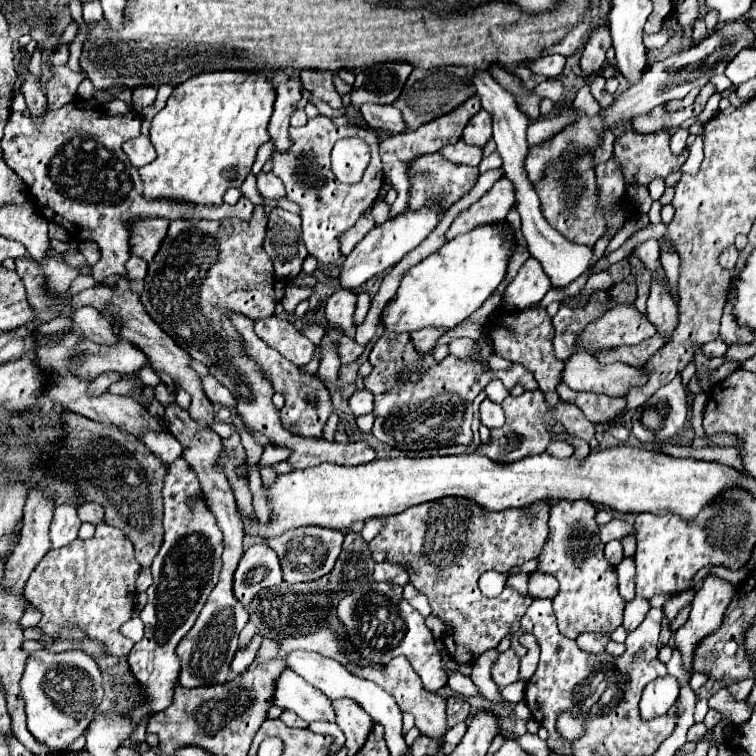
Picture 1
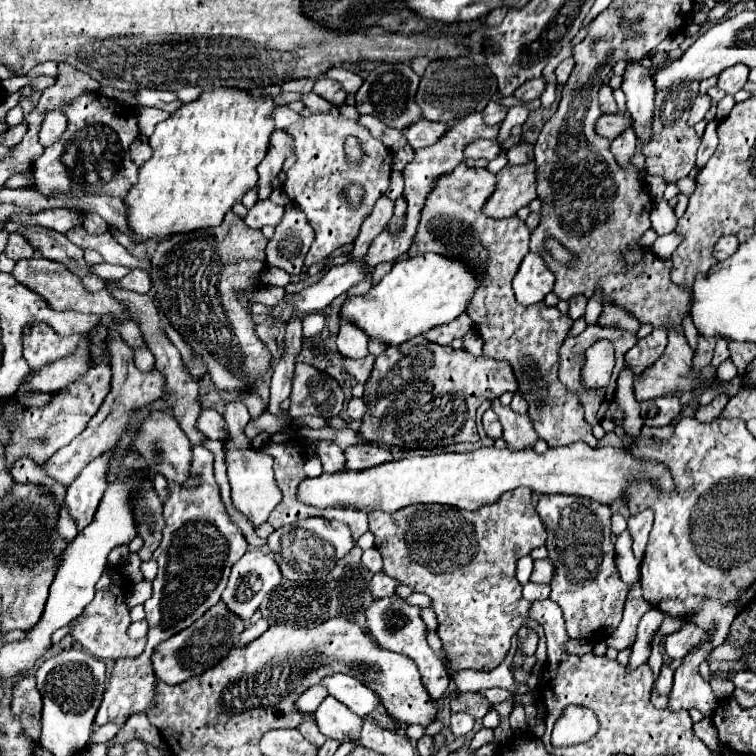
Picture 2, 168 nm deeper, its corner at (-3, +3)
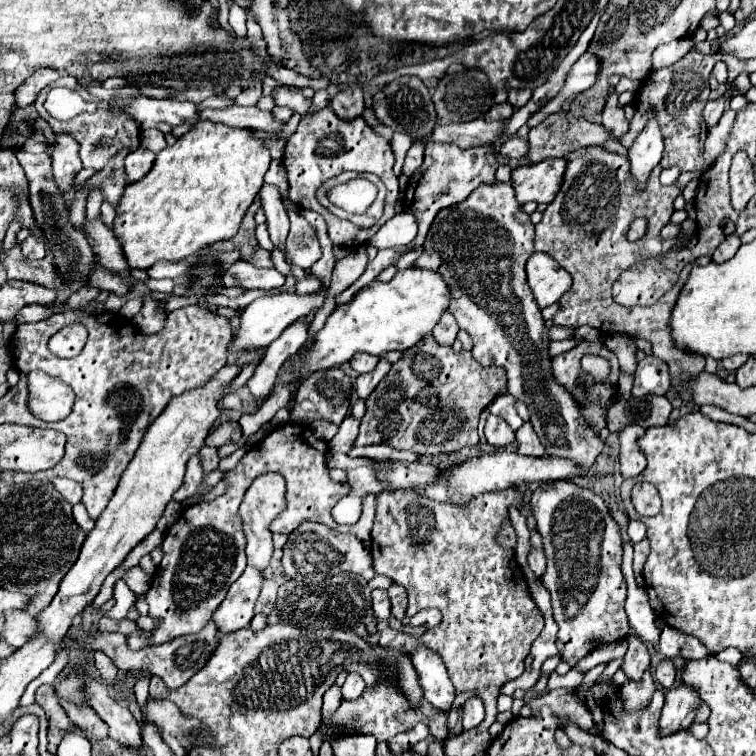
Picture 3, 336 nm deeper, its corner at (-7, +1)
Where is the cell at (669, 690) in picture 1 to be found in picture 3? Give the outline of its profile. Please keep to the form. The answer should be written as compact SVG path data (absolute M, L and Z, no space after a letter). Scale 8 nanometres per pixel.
M664 658L658 662L658 666L654 668L654 680L664 688L664 690L670 690L674 686L674 680L676 680L676 666L672 664L672 660Z

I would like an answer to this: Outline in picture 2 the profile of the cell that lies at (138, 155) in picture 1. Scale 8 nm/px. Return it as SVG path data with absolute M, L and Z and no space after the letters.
M138 136L138 138L132 142L132 146L130 146L130 156L132 156L132 160L134 160L138 166L142 166L146 160L150 160L152 148L150 148L146 136Z

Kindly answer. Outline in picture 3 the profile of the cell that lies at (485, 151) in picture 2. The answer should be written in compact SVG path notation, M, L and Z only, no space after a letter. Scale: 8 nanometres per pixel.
M512 136L512 138L508 138L508 140L502 144L500 154L502 154L504 158L516 160L516 158L524 158L524 156L528 154L528 150L530 150L528 140L522 140L522 138L518 138L518 136Z

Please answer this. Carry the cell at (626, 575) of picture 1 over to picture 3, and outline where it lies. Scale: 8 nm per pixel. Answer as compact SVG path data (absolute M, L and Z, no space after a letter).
M630 636L628 638L628 652L624 656L624 662L622 662L622 670L624 674L634 680L634 682L640 682L644 672L648 670L650 666L650 654L646 650L646 646L636 638L636 636Z

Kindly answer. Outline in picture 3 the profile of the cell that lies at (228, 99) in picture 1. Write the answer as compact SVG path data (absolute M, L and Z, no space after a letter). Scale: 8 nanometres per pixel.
M198 122L194 130L180 136L174 146L166 146L156 156L152 170L142 180L126 186L124 196L116 206L114 236L122 246L128 266L148 270L158 260L180 262L220 240L230 240L238 232L246 210L260 192L270 160L270 152L264 148L262 140L252 138L250 130Z

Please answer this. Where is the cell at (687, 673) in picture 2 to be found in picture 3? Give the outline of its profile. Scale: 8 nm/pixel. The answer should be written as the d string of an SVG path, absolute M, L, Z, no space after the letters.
M682 684L680 688L668 690L662 716L660 716L658 734L668 736L680 730L688 730L694 722L698 704L700 704L698 694L694 694L694 690L690 690L690 686L686 684Z

